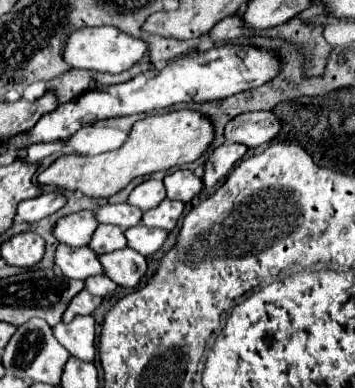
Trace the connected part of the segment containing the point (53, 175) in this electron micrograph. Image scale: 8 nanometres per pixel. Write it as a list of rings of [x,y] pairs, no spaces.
[[[171,111],[163,115],[151,115],[137,121],[129,133],[129,139],[123,147],[107,151],[101,155],[65,155],[49,165],[41,175],[41,185],[57,185],[69,191],[81,191],[89,197],[111,197],[123,189],[131,179],[145,177],[155,171],[167,171],[191,163],[201,157],[201,153],[213,141],[211,121],[197,111]]]

